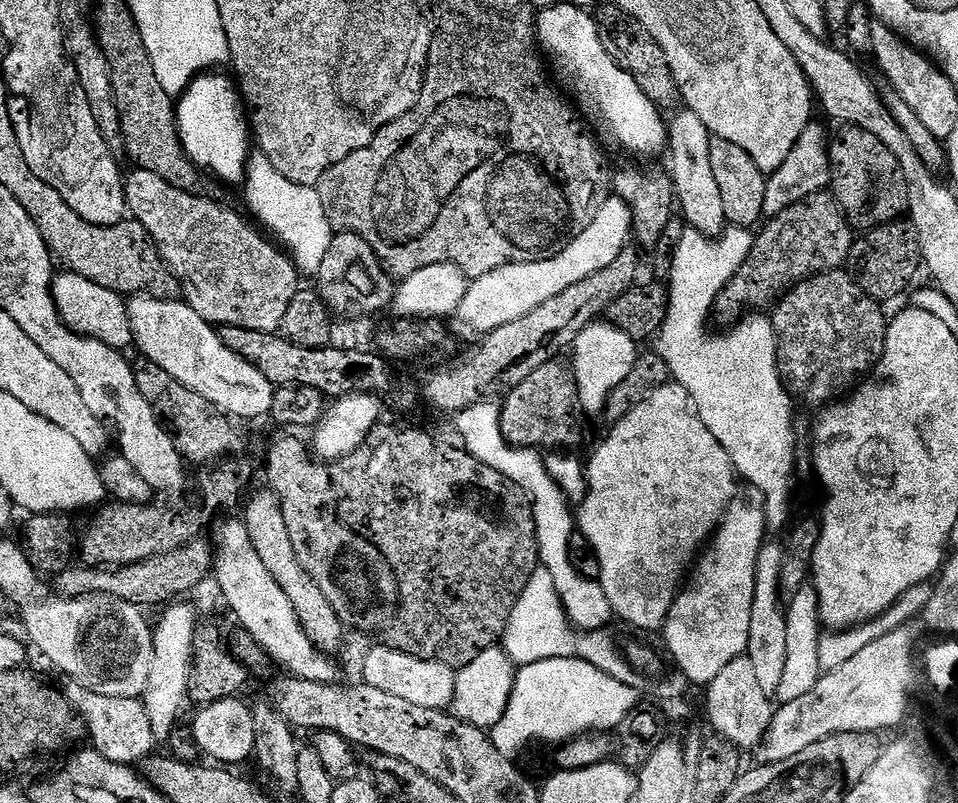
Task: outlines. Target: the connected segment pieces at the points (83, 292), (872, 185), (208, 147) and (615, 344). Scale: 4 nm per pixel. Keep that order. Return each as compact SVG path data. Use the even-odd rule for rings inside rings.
M64 270L52 281L52 297L64 325L80 336L102 342L117 350L127 349L133 343L131 319L128 316L128 305L121 293L106 286L98 286L78 274Z
M844 124L830 140L828 153L832 163L831 195L840 206L853 229L861 233L899 220L908 212L908 187L906 174L894 154L870 130L862 130L857 124Z
M220 74L197 76L179 97L174 108L176 130L185 154L197 168L205 173L213 172L228 184L240 186L244 183L250 159L250 121L239 87L231 79L228 81L226 77L216 75Z
M610 322L594 323L578 334L570 367L576 373L576 398L583 411L585 408L590 415L596 416L607 409L610 394L619 384L626 382L626 374L630 374L634 366L638 355L636 348L637 341L631 340Z

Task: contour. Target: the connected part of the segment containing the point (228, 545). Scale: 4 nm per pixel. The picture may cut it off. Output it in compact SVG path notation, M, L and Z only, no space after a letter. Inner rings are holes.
M243 519L224 520L216 528L216 540L214 539L214 581L220 587L220 592L224 595L224 600L228 603L228 608L240 619L239 627L243 631L250 633L256 642L263 646L265 652L273 661L276 660L285 668L289 677L297 680L309 680L310 682L320 682L322 684L333 683L337 679L336 668L332 665L331 655L319 652L306 638L302 630L302 624L298 622L298 616L294 614L294 608L290 606L290 600L286 598L278 582L274 582L274 574L266 570L262 558L254 550L254 542L250 542L250 534L246 534L246 526Z

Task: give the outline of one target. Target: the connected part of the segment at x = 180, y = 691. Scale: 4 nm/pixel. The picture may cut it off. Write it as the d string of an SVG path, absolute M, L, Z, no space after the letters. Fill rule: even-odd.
M176 602L163 609L164 617L155 621L152 641L154 642L154 662L150 666L150 682L142 697L146 706L146 715L154 730L157 741L164 739L172 732L176 719L180 716L188 700L190 670L192 669L192 651L198 627L196 612L188 602Z

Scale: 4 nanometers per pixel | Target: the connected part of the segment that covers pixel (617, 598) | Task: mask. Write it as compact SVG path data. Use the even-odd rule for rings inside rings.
M670 382L666 386L654 390L654 394L650 394L650 398L646 398L646 402L634 406L634 410L630 410L630 414L626 414L626 418L615 421L611 427L612 433L597 446L592 461L588 460L586 464L587 492L584 500L578 505L578 532L579 535L588 539L588 547L598 558L600 567L598 583L606 594L608 605L611 606L613 613L617 617L621 616L632 628L659 633L664 627L664 620L670 614L672 603L675 602L681 591L694 561L701 555L702 549L709 543L710 537L719 527L724 512L732 500L738 496L738 491L736 491L738 473L732 464L730 454L726 454L722 442L718 442L718 438L714 438L714 434L710 434L706 422L702 422L696 409L696 403L690 398L690 394L682 385L675 382Z

